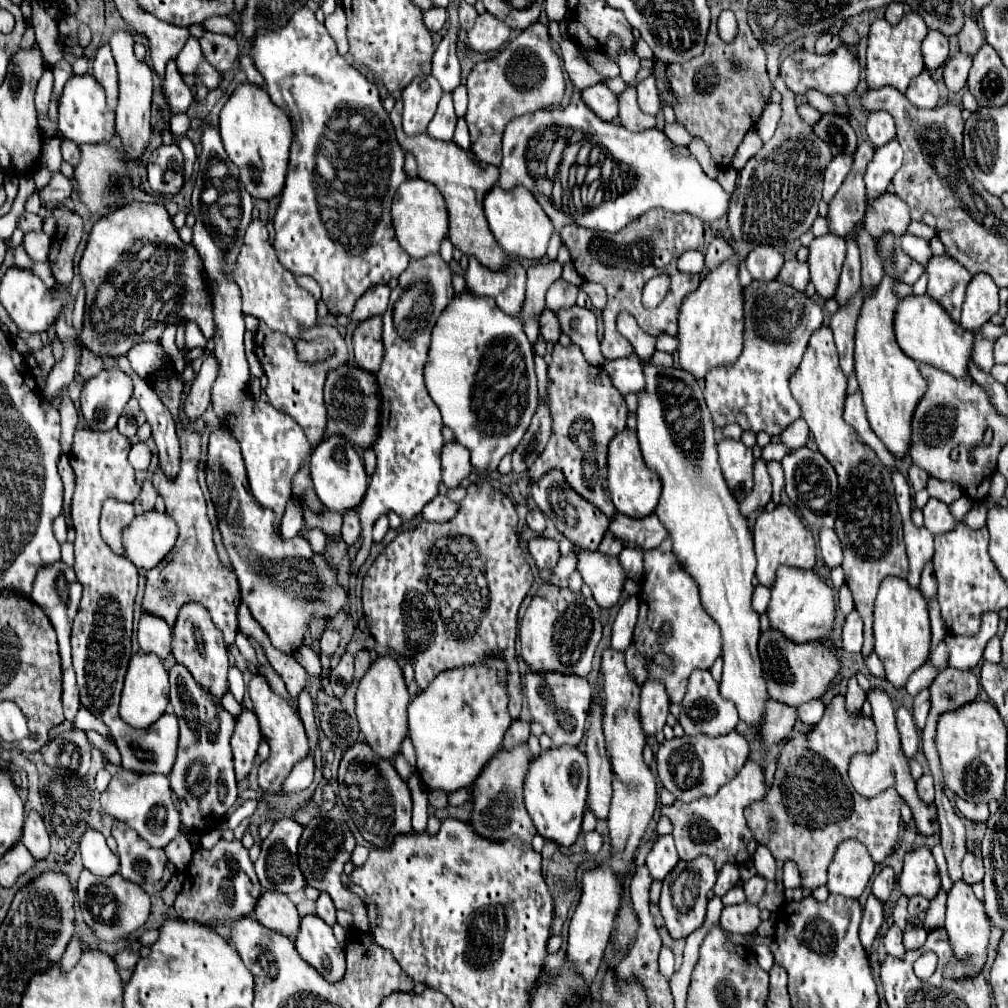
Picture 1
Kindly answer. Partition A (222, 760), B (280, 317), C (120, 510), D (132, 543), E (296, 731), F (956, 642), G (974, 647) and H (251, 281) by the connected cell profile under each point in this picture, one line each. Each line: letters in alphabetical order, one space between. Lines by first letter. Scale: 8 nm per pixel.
A
B H
C
D
E
F G

